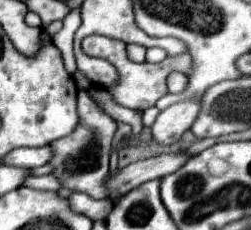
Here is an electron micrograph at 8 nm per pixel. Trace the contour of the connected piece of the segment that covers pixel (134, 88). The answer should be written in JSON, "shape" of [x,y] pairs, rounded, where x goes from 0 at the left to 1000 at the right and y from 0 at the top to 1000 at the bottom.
{"shape":[[[375,152],[343,161],[331,174],[327,209],[347,239],[371,248],[386,248],[386,239],[375,239],[378,226],[371,226],[367,213],[402,213],[402,252],[438,257],[438,274],[462,291],[462,309],[470,309],[470,352],[438,378],[438,413],[446,413],[446,430],[454,430],[470,457],[486,457],[486,465],[590,474],[590,465],[622,457],[622,439],[669,404],[669,387],[661,387],[661,335],[669,335],[685,309],[749,317],[749,309],[757,309],[757,283],[765,283],[765,257],[757,257],[749,230],[741,230],[741,239],[717,239],[717,248],[661,248],[661,257],[637,265],[637,274],[526,274],[526,265],[502,248],[498,187],[414,157],[402,157],[402,170],[410,170],[410,196],[390,200],[386,165],[378,170]]]}

